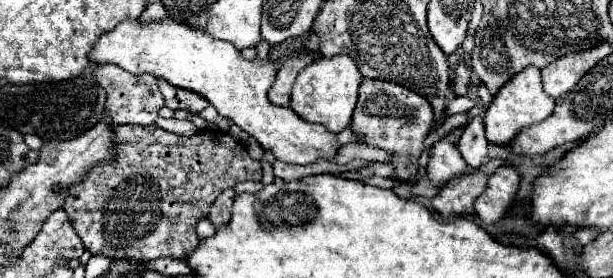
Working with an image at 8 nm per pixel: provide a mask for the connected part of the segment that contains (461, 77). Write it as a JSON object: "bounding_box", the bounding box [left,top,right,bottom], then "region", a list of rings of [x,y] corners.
{"bounding_box":[454,61,470,95],"region":[[[460,61],[456,65],[456,77],[454,77],[454,93],[456,95],[466,95],[470,85],[470,67],[466,61]]]}

